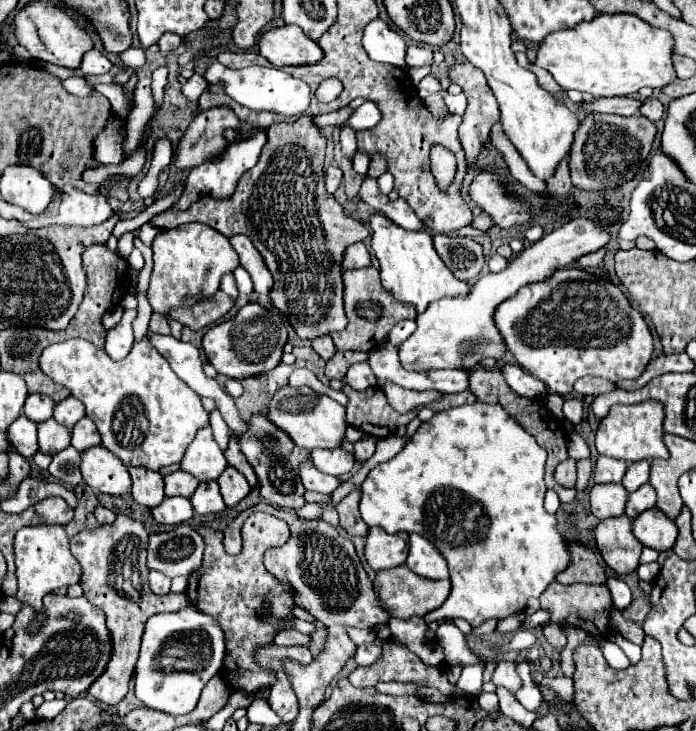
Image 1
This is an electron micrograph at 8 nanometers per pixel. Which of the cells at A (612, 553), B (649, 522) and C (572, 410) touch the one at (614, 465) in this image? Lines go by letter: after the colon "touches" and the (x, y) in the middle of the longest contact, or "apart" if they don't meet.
A: apart
B: apart
C: apart

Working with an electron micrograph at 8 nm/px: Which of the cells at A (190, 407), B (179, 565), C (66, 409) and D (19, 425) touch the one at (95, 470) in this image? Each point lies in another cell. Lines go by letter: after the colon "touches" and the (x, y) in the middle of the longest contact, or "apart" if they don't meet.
A: touches (115, 455)
B: apart
C: apart
D: apart

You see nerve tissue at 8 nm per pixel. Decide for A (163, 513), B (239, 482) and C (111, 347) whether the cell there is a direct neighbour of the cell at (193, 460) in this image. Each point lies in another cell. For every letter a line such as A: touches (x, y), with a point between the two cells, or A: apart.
A: apart
B: touches (222, 472)
C: apart

